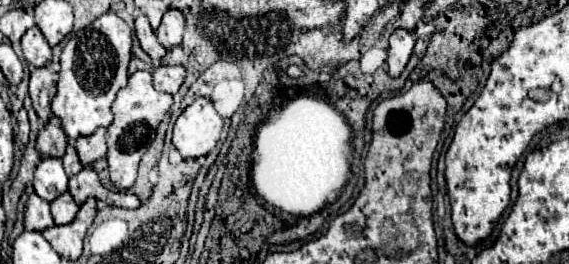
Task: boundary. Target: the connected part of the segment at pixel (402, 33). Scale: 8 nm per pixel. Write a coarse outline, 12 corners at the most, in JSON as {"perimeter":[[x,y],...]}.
{"perimeter":[[394,30],[388,46],[388,72],[400,76],[414,50],[414,36]]}

